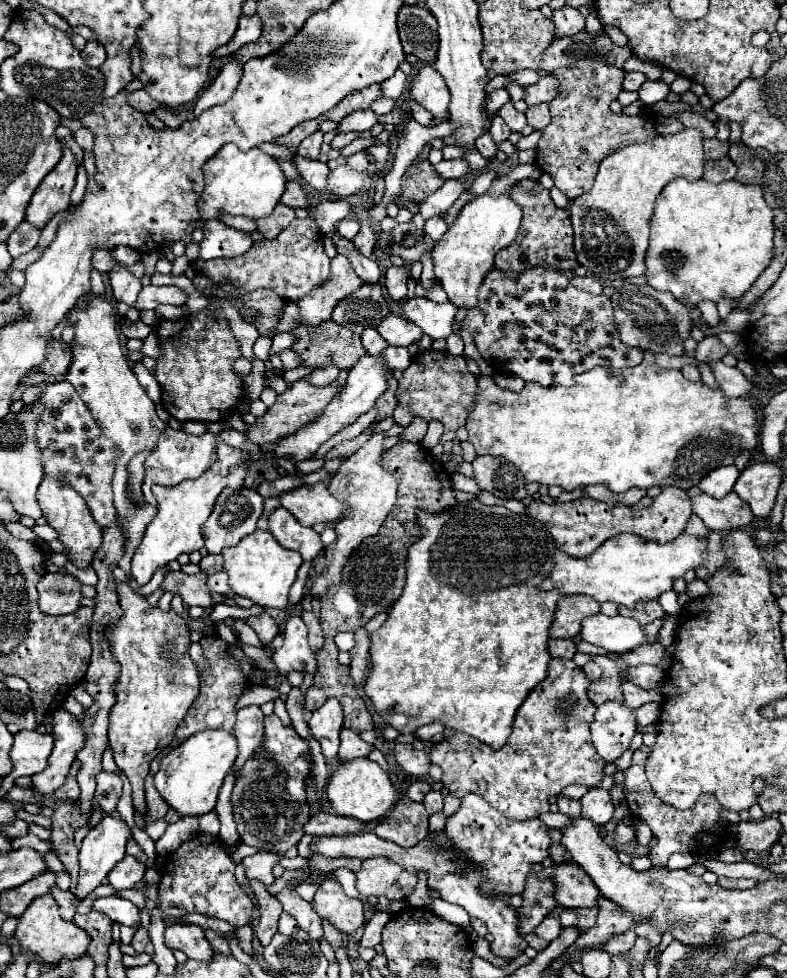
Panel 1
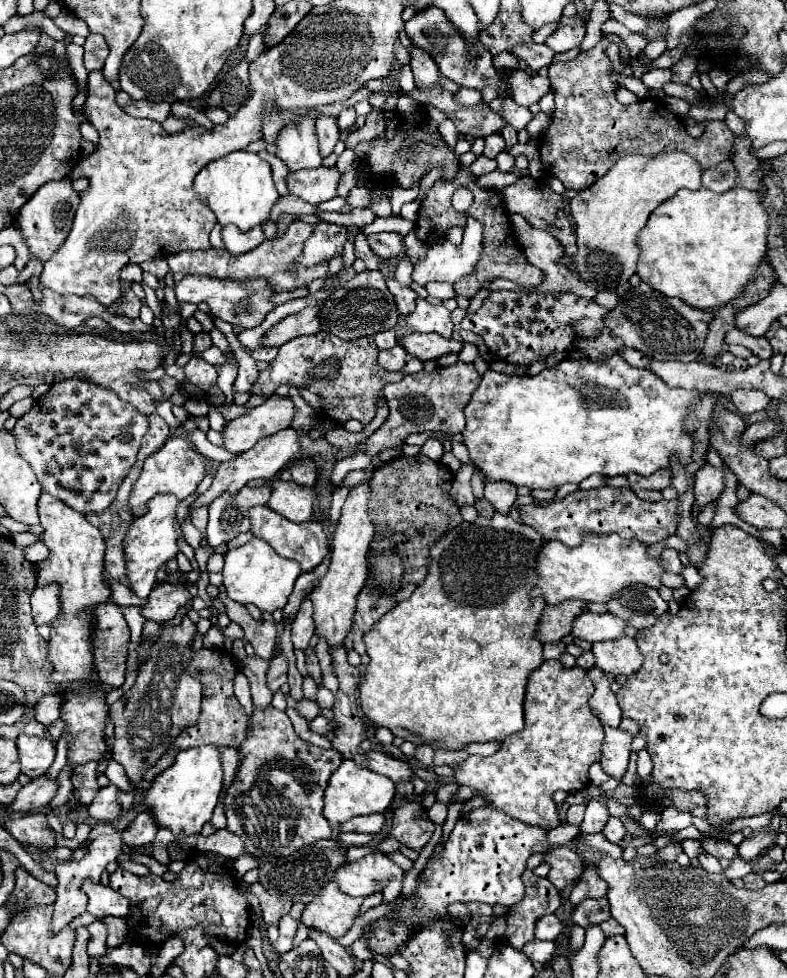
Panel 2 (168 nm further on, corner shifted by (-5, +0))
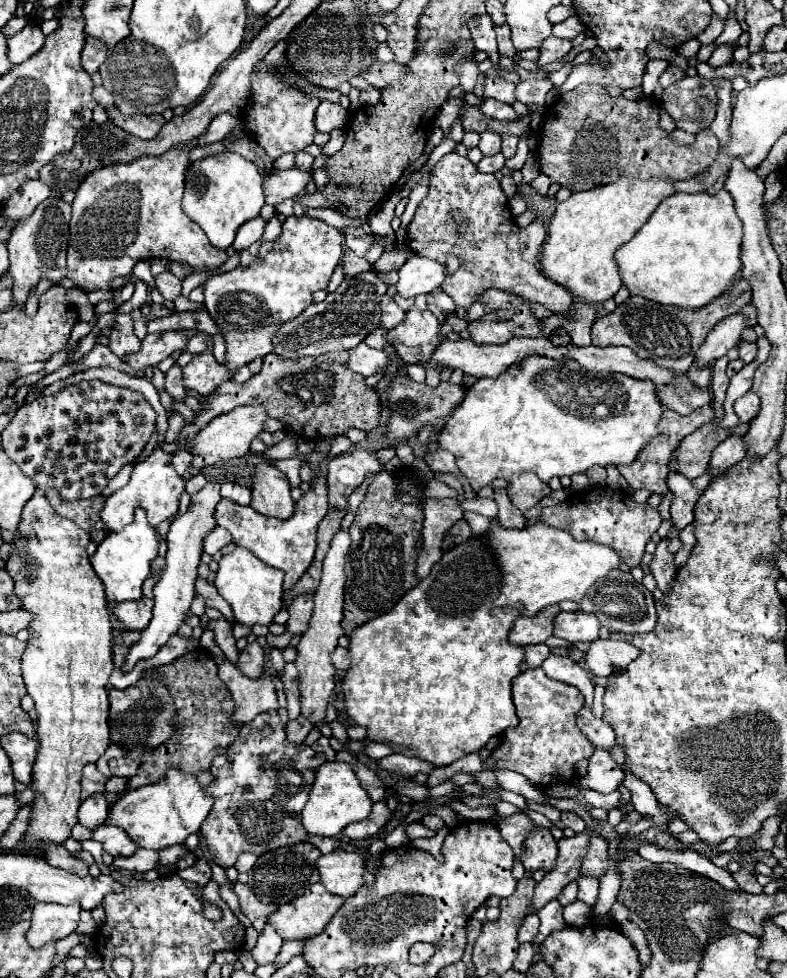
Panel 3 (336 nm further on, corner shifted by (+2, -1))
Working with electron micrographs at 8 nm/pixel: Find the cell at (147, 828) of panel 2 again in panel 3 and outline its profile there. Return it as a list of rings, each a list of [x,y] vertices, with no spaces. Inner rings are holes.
[[[102,825],[92,831],[92,839],[100,841],[104,845],[104,851],[108,851],[114,857],[130,857],[138,849],[132,839],[128,839],[126,831],[120,831],[116,825]]]

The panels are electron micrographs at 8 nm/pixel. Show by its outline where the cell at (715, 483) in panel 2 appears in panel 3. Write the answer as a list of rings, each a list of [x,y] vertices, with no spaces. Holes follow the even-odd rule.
[[[670,473],[668,487],[674,493],[674,499],[670,505],[672,523],[676,529],[682,530],[694,519],[694,505],[698,501],[698,489],[692,485],[692,479],[684,477],[682,473]]]

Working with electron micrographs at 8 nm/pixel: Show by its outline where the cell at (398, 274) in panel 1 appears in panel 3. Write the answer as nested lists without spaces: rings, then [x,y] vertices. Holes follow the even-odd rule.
[[[384,295],[382,299],[382,329],[392,329],[398,323],[404,321],[404,311],[394,303],[394,299],[390,295]]]

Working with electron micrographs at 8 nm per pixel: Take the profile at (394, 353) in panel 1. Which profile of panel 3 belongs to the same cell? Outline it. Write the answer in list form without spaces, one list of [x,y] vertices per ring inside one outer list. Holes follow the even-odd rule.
[[[360,343],[358,347],[354,347],[350,351],[350,359],[348,359],[348,367],[364,377],[372,377],[378,371],[384,371],[390,363],[390,357],[384,349],[376,351],[372,347],[368,347],[366,343]]]

